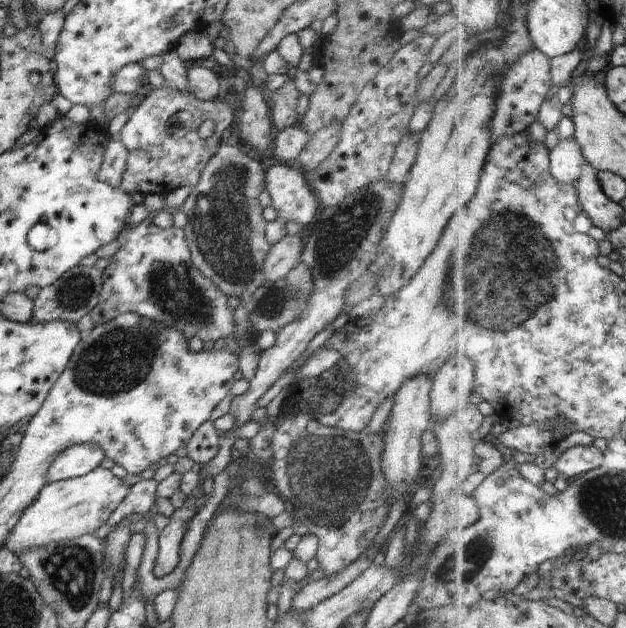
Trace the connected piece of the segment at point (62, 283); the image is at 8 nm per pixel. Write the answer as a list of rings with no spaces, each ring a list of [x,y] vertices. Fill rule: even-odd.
[[[78,265],[69,269],[52,285],[43,287],[33,301],[33,323],[48,323],[52,320],[66,320],[70,323],[88,315],[98,303],[99,293],[103,286],[103,273],[95,266]]]

